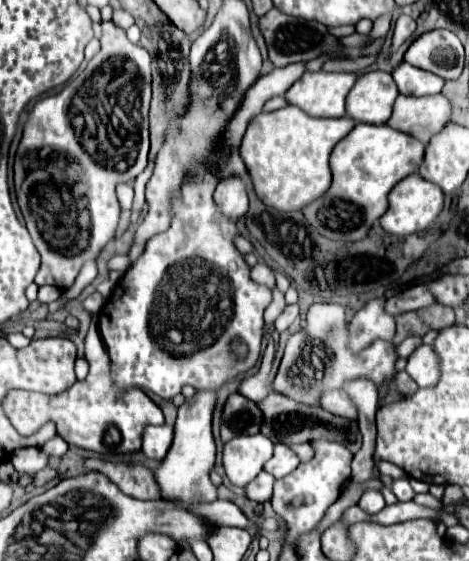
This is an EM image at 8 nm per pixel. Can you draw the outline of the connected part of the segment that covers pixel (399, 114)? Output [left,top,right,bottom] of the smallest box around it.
[387,93,451,145]

